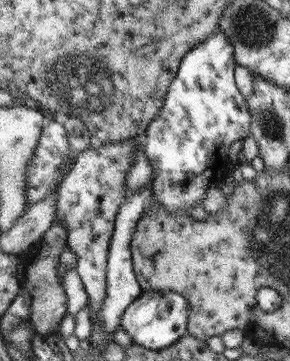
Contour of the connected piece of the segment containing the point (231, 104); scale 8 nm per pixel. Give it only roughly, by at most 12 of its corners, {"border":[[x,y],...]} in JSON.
{"border":[[216,31],[181,60],[143,134],[155,204],[200,206],[251,134]]}

